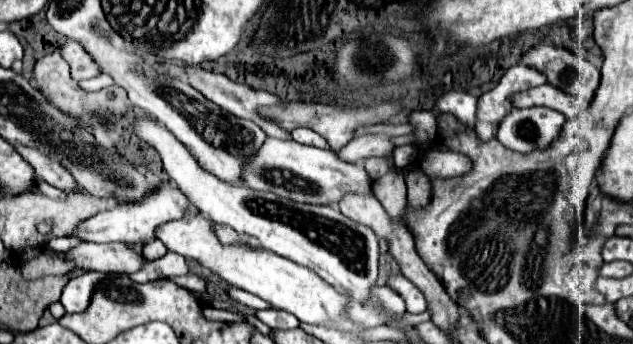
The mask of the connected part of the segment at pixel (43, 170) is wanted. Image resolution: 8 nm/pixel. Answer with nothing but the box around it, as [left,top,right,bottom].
[16,144,78,192]

